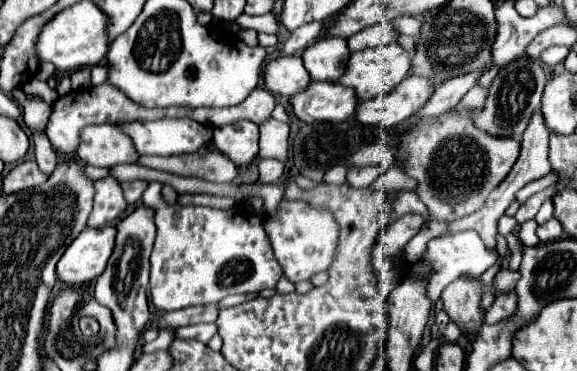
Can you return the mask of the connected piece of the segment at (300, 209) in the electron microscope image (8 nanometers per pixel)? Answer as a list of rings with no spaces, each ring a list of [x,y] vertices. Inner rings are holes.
[[[283,199],[279,215],[265,219],[265,231],[267,237],[271,239],[271,247],[277,257],[277,263],[281,265],[283,275],[291,283],[311,279],[315,273],[329,269],[339,237],[339,225],[331,213],[317,211],[301,201]]]

